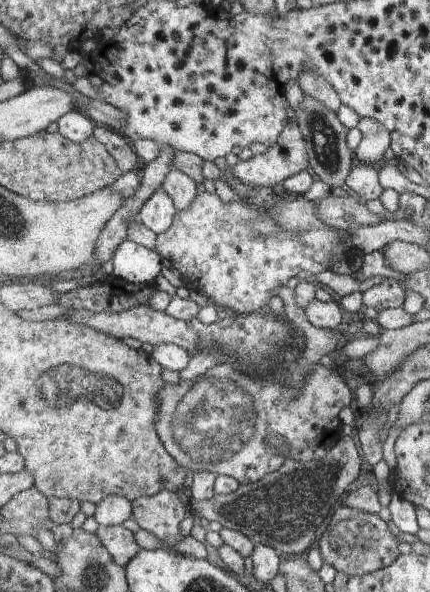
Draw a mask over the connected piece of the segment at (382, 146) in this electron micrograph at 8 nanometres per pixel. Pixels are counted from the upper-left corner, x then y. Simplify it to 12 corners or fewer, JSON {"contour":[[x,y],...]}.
{"contour":[[360,118],[354,157],[361,164],[382,163],[392,148],[379,121]]}

